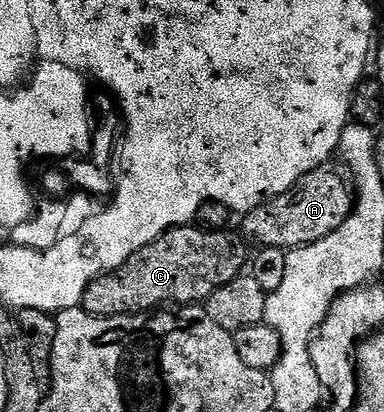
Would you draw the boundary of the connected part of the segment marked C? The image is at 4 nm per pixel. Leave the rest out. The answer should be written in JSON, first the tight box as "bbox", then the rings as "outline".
{"bbox":[81,225,249,319],"outline":[[[198,225],[173,227],[149,245],[137,249],[125,265],[115,271],[104,270],[87,286],[81,297],[82,310],[96,315],[98,319],[108,319],[118,315],[145,315],[158,312],[168,305],[202,304],[221,285],[229,285],[238,275],[244,274],[249,263],[248,244],[234,230],[205,231]]]}

